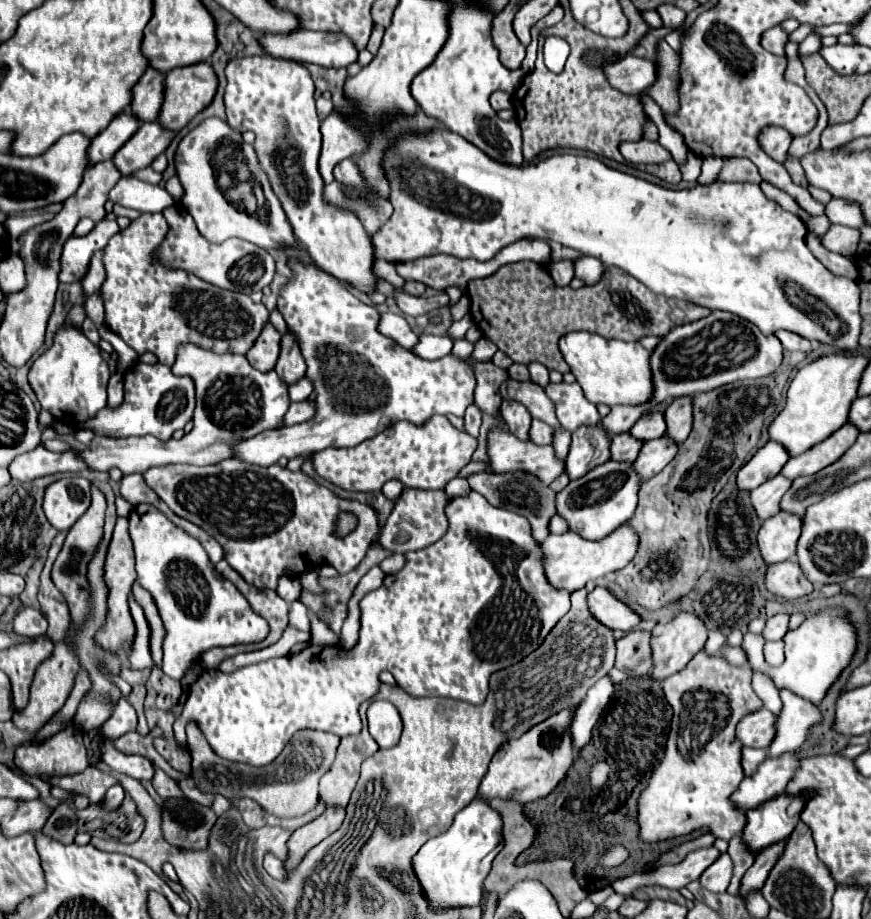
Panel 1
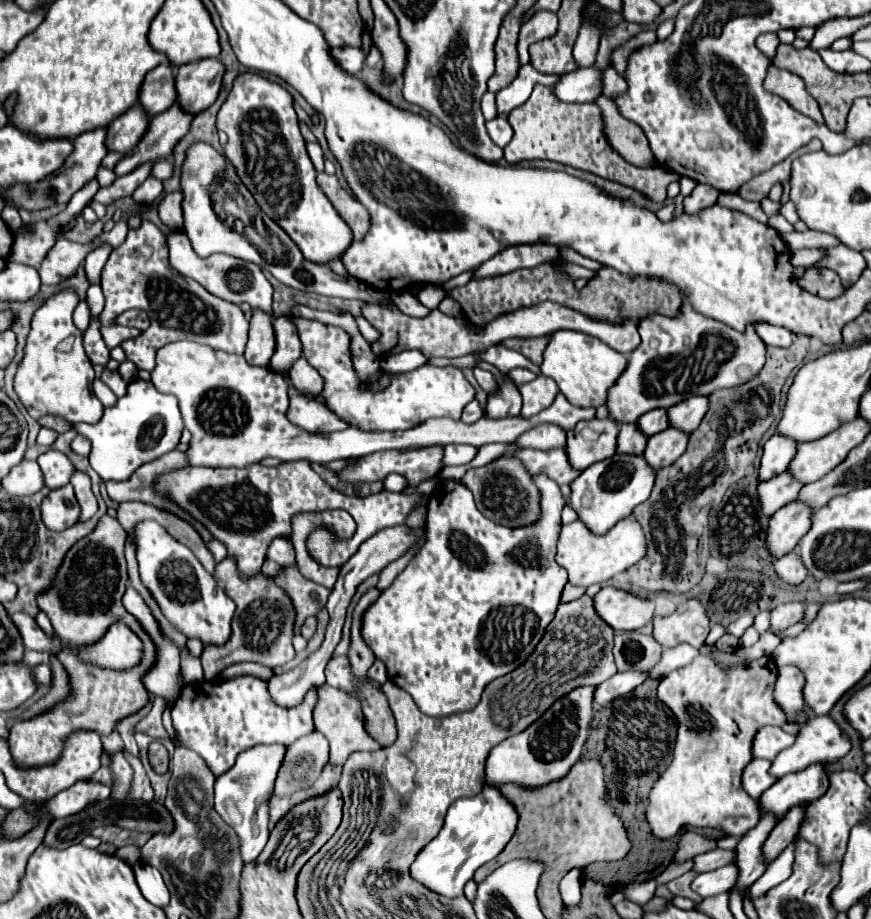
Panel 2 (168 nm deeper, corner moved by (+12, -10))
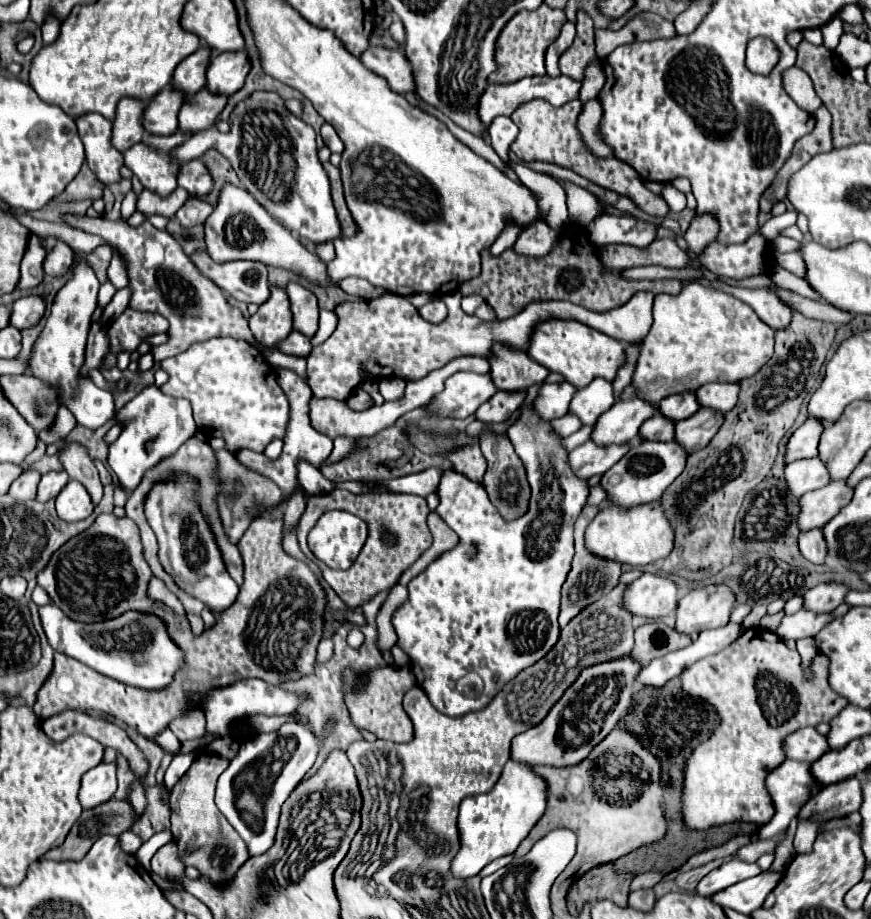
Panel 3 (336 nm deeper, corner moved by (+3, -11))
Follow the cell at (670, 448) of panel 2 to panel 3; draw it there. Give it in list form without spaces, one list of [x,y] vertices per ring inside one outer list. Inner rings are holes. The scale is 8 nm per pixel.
[[[701,408],[691,418],[675,424],[675,442],[687,454],[693,454],[709,444],[709,440],[715,436],[721,424],[723,424],[723,414],[711,412],[709,408]]]

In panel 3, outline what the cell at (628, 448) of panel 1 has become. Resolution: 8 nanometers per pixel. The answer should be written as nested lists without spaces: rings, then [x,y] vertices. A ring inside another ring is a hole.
[[[655,414],[651,416],[649,420],[643,422],[641,430],[639,430],[639,436],[643,440],[657,440],[657,442],[669,442],[673,440],[673,422],[669,424],[671,420],[665,420],[665,416],[661,414]]]

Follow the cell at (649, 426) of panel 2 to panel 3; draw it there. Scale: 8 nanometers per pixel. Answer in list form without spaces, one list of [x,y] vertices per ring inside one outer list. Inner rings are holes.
[[[695,394],[693,396],[669,396],[661,400],[661,404],[657,404],[657,412],[673,422],[685,420],[693,416],[697,410],[699,410],[699,404],[695,400]]]

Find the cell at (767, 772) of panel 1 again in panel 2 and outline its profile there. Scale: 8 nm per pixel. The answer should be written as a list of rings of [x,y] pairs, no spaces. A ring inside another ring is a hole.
[[[820,715],[820,717],[812,717],[810,723],[806,723],[798,737],[796,737],[796,743],[788,749],[784,749],[772,763],[772,775],[774,777],[782,777],[782,775],[788,775],[788,773],[794,773],[794,771],[802,771],[806,769],[808,765],[812,763],[822,763],[822,761],[838,761],[840,757],[844,757],[848,751],[852,749],[852,743],[850,739],[842,733],[840,725],[830,717],[830,715]]]

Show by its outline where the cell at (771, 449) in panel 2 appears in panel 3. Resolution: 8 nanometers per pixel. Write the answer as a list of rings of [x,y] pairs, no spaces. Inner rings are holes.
[[[809,418],[803,426],[799,426],[787,440],[785,464],[791,464],[791,462],[803,460],[803,458],[815,458],[821,432],[823,432],[823,424],[813,418]]]

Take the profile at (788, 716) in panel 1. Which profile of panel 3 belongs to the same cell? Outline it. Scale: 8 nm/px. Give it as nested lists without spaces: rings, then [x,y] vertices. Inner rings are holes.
[[[801,638],[797,640],[797,652],[801,654],[801,668],[807,674],[807,680],[811,678],[811,664],[813,658],[817,656],[817,648],[813,644],[813,638]]]

